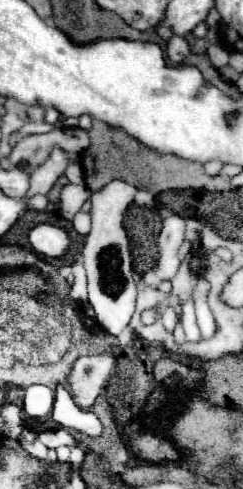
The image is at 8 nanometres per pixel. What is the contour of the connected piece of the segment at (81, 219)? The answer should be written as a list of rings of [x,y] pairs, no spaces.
[[[79,211],[73,219],[73,227],[75,227],[77,233],[87,235],[89,229],[91,229],[91,211]]]

